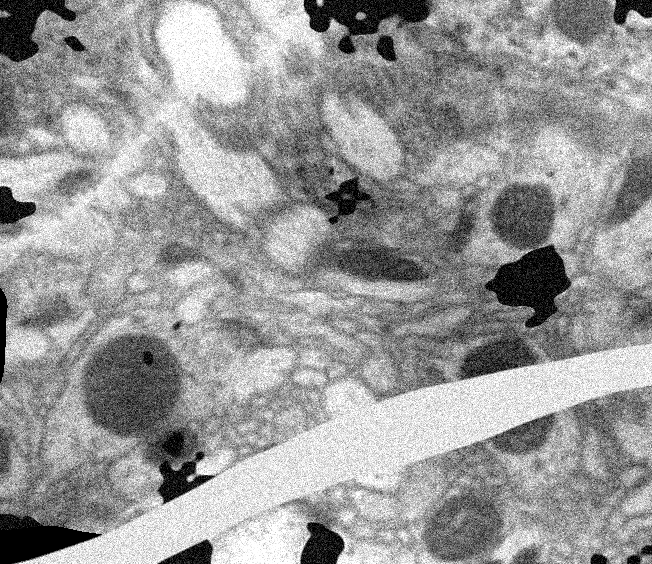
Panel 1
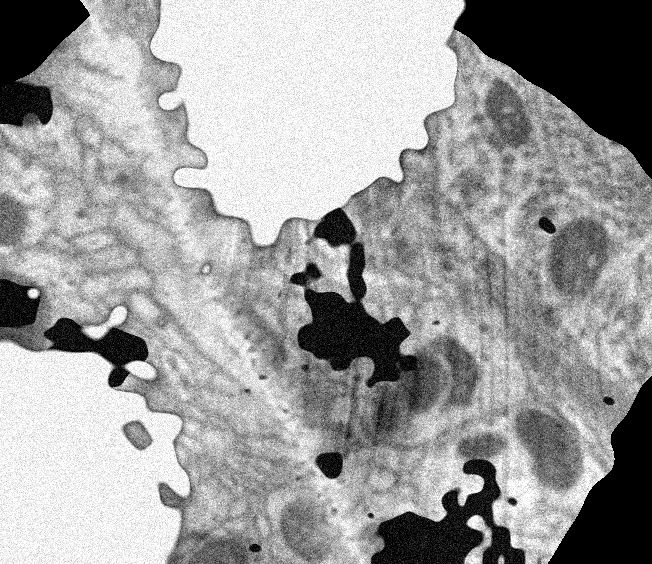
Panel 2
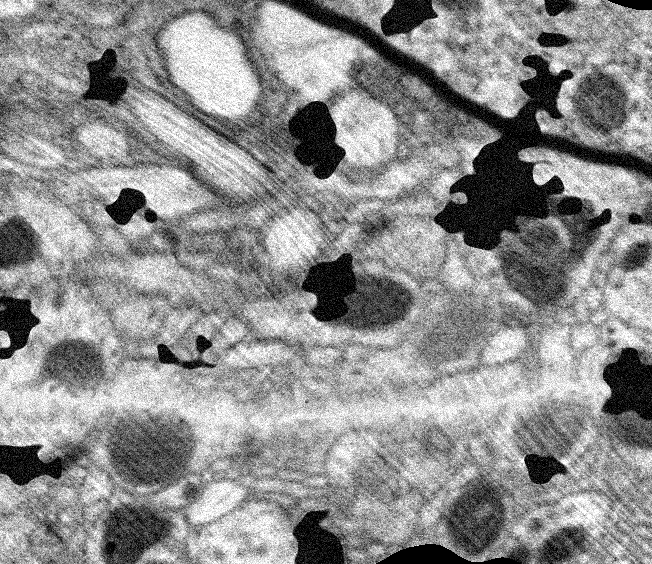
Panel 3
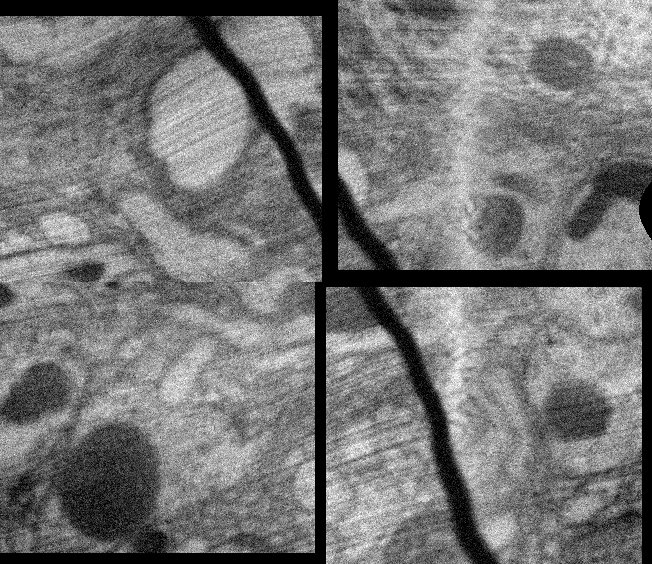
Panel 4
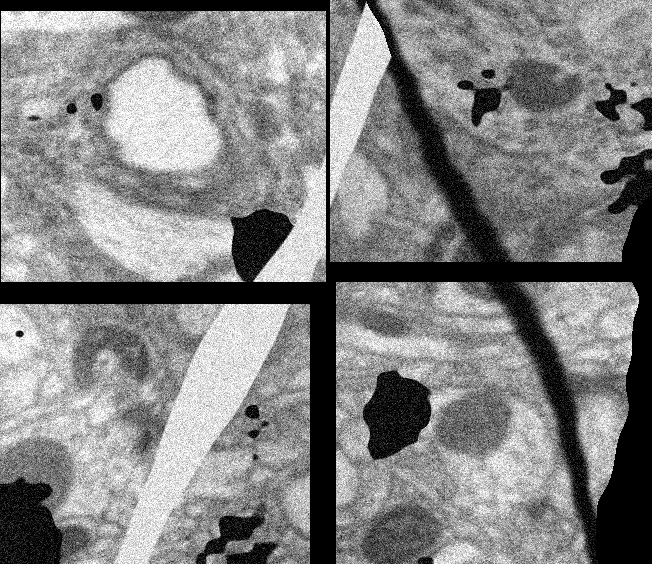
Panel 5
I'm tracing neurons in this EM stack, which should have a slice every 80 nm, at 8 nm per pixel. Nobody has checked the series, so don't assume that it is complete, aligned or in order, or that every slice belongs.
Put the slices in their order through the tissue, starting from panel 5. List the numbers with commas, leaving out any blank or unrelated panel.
5, 1, 4, 2, 3

